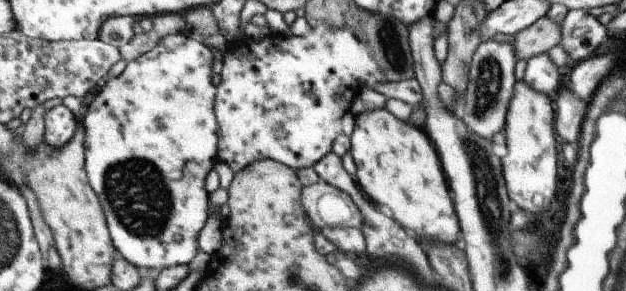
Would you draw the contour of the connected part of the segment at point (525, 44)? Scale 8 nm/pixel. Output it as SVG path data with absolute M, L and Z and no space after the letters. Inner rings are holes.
M548 16L540 17L530 26L513 35L514 56L527 61L528 58L544 53L560 42L560 24Z

